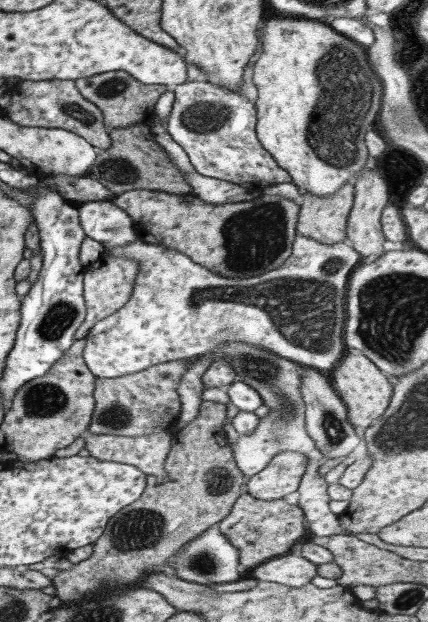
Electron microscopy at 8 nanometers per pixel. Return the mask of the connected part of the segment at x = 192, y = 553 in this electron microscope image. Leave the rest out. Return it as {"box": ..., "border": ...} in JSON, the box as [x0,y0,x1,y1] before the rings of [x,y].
{"box":[170,527,239,585],"border":[[[217,527],[204,529],[203,534],[196,535],[187,546],[170,558],[173,561],[174,576],[185,582],[209,585],[210,583],[230,583],[239,580],[239,573],[235,569],[238,564],[236,548],[223,536]]]}

